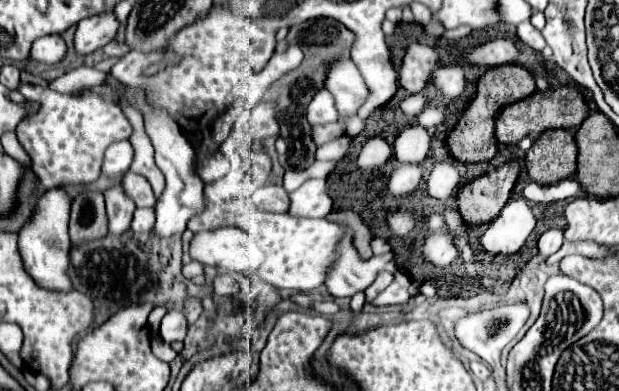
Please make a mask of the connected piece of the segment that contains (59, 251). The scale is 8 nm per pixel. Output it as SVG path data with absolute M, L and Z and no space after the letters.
M51 189L43 195L37 205L37 211L27 221L27 225L19 233L19 253L23 259L25 271L33 277L33 281L45 291L69 293L73 291L73 281L69 277L69 251L71 241L67 233L71 199L61 189Z

